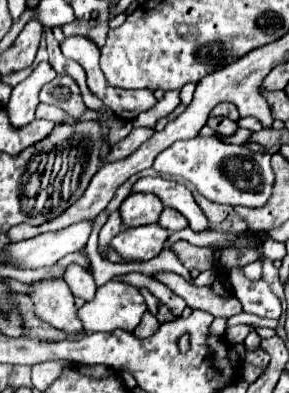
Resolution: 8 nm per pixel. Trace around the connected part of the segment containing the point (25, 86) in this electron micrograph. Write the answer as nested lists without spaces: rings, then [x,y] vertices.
[[[41,62],[27,80],[23,80],[19,86],[13,88],[11,100],[7,104],[9,122],[13,128],[21,128],[33,122],[35,108],[39,104],[39,90],[43,88],[43,84],[51,82],[53,78],[55,78],[55,70],[51,68],[51,64]]]

